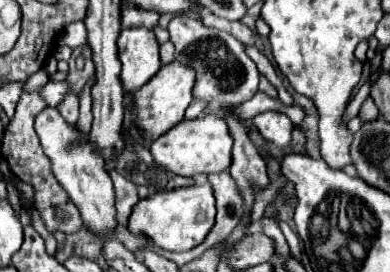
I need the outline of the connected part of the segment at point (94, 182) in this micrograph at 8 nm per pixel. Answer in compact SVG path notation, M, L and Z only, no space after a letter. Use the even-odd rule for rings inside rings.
M47 106L45 110L41 110L35 118L35 130L41 138L43 150L45 154L51 158L53 162L53 174L55 178L61 182L61 186L67 190L69 198L73 200L73 204L79 208L81 218L83 218L83 226L99 236L113 236L115 228L117 228L117 212L115 212L115 192L113 192L113 182L107 174L105 162L99 154L93 152L93 146L87 142L83 146L75 146L71 148L71 142L79 138L79 132L75 130L75 126L67 124L59 110L55 110L53 106Z

